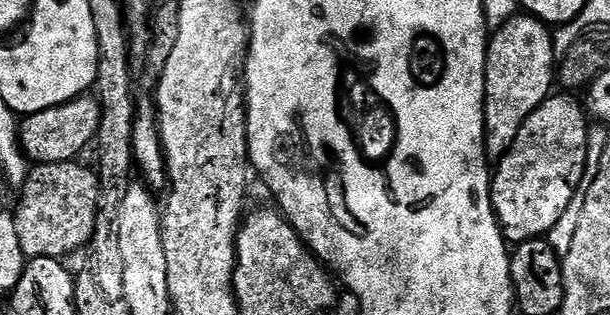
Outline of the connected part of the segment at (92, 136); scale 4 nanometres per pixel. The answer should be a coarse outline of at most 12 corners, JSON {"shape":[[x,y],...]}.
{"shape":[[98,96],[26,114],[17,145],[35,165],[92,148]]}

